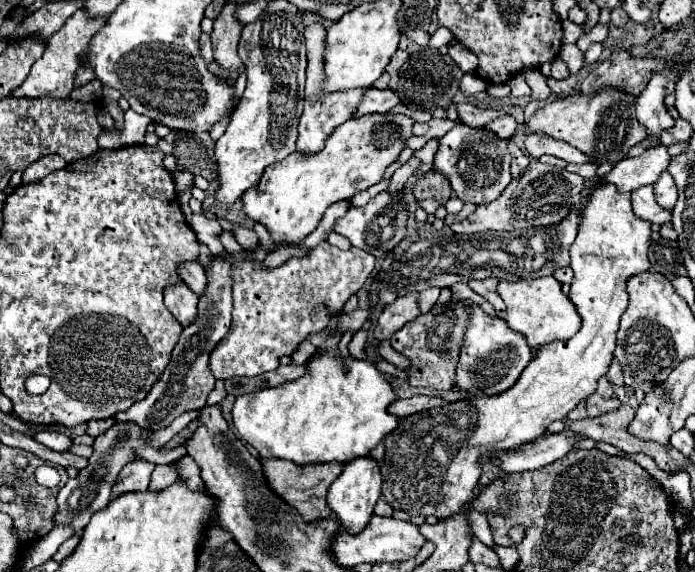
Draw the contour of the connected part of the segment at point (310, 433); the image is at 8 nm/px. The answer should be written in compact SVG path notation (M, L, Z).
M332 354L314 356L314 358L310 358L310 360L306 362L308 374L302 376L300 380L282 384L282 386L278 386L278 388L264 388L264 390L260 390L260 392L256 392L254 396L252 396L252 394L250 394L250 396L238 396L238 398L236 398L236 404L234 404L234 410L232 410L232 424L234 424L234 428L238 430L238 434L240 434L248 444L252 444L252 446L260 452L260 456L264 456L264 458L290 460L290 462L294 462L294 464L298 464L298 466L306 466L306 464L330 464L330 462L340 462L340 464L344 464L344 462L348 462L348 460L354 460L354 458L360 458L360 456L370 454L370 450L372 450L392 428L396 428L396 424L398 424L398 418L386 412L388 404L392 404L392 402L396 400L396 394L394 394L392 386L386 382L384 374L382 374L378 368L374 368L374 362L358 362L358 360L352 358L352 356L350 356L346 362L348 362L348 374L344 374L342 368L340 368L340 366L342 366L342 358L340 358L340 356L338 356L338 358L334 358Z

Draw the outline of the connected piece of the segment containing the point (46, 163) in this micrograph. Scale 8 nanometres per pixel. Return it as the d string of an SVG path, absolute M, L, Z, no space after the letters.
M44 156L36 162L32 162L26 170L24 170L24 176L22 176L22 184L28 184L28 182L40 182L44 176L48 176L50 172L54 170L60 170L66 166L66 160L60 158L60 156Z

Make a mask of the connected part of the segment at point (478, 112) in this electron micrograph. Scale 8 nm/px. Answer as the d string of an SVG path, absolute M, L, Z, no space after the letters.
M468 102L464 104L456 104L456 112L458 112L458 120L466 126L472 126L472 128L480 128L484 126L486 122L498 118L498 112L496 110L488 110L488 108L478 108L478 106L472 106Z

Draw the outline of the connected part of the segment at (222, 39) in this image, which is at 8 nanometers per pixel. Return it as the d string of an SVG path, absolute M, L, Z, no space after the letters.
M232 2L226 4L222 14L214 20L214 30L210 32L214 60L220 68L228 72L244 72L244 64L238 58L238 40L242 24L234 18L236 8L238 6L232 6Z

